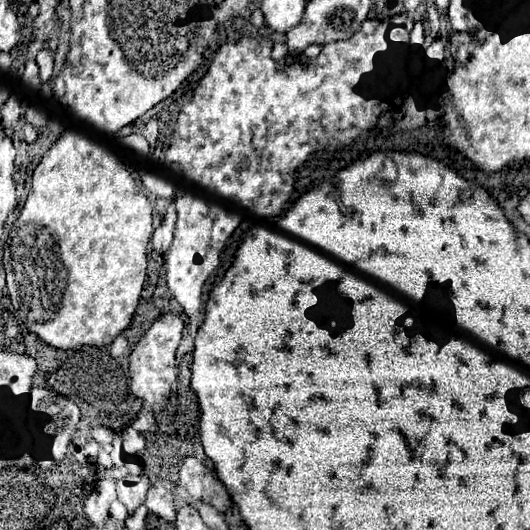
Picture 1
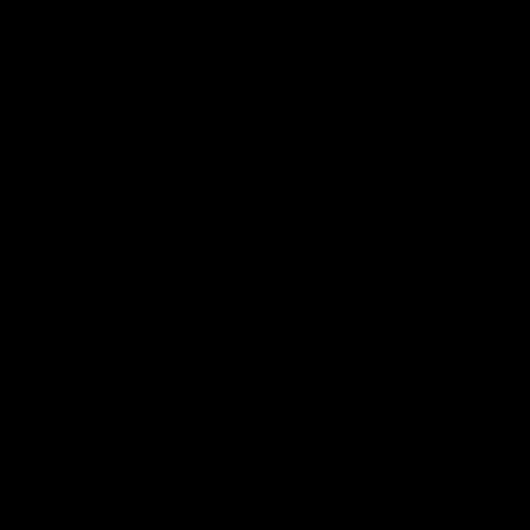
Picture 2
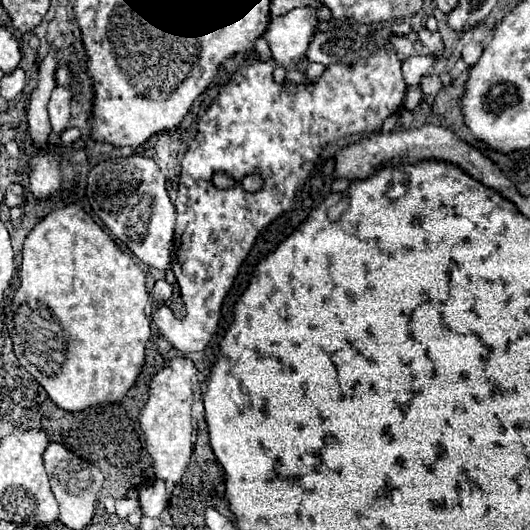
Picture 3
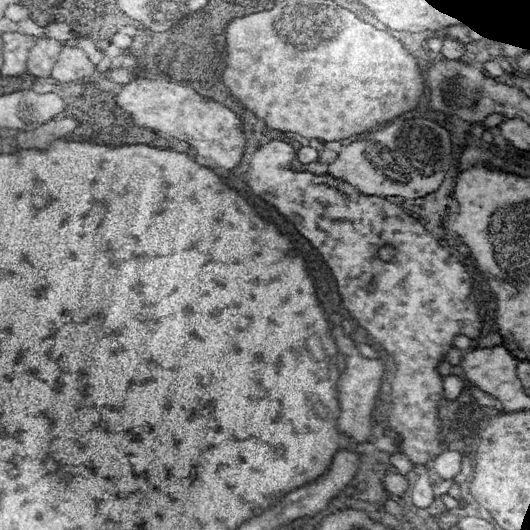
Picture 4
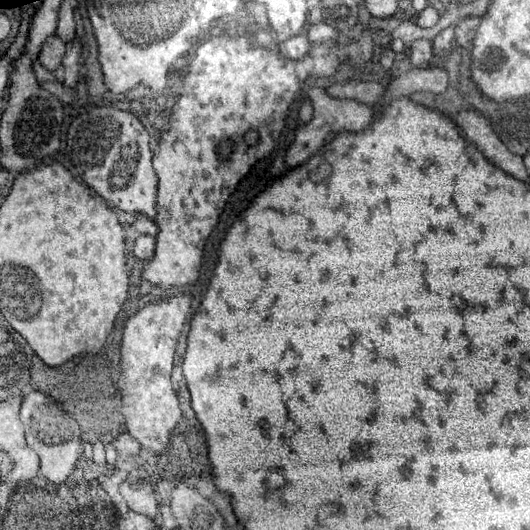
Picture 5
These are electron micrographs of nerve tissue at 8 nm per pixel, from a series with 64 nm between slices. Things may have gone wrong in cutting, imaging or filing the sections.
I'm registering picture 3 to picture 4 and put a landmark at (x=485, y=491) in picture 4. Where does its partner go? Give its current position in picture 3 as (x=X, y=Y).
(x=407, y=0)

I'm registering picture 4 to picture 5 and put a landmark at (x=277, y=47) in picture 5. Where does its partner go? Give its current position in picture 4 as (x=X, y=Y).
(x=448, y=349)

